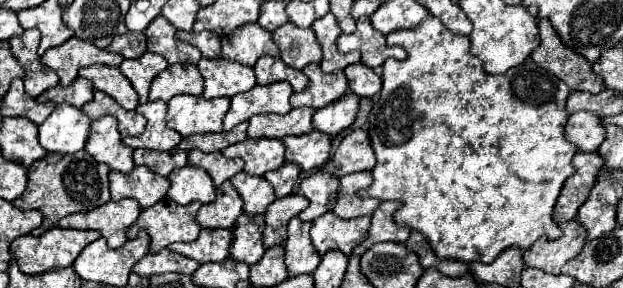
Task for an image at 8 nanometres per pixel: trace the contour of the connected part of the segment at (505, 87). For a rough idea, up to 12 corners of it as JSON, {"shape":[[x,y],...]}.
{"shape":[[394,30],[358,194],[440,258],[562,230],[570,88]]}

